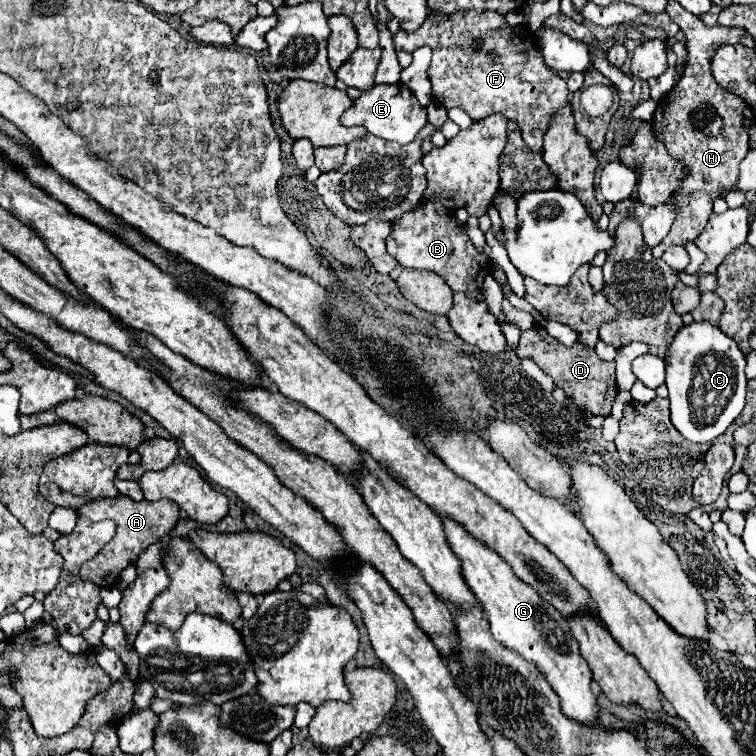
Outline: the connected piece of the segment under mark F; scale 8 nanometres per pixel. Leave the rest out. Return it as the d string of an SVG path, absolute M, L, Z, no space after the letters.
M490 10L454 12L448 16L432 12L416 32L408 34L400 28L398 34L394 36L396 50L404 50L410 54L416 48L426 46L426 44L432 48L432 62L428 68L428 80L432 82L434 100L438 100L448 110L462 108L474 120L486 118L492 112L502 112L508 120L512 120L520 126L522 138L528 144L528 148L532 148L536 152L542 150L542 136L548 128L550 114L568 102L568 88L566 88L566 80L562 80L556 72L552 72L544 64L540 50L536 46L536 40L532 38L532 34L524 26L514 26L514 30L512 30L512 26L506 24L504 16L490 12Z

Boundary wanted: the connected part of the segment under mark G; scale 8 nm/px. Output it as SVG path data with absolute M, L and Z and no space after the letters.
M440 516L446 540L460 560L462 568L462 578L470 586L472 594L478 598L480 606L484 608L492 634L498 642L506 644L508 648L516 650L524 660L534 662L540 672L546 676L548 684L556 690L560 696L560 706L566 716L576 718L580 722L592 722L596 724L596 696L590 692L590 682L592 682L592 672L586 664L586 660L578 652L578 642L572 636L568 622L564 616L550 604L546 602L534 588L524 584L502 560L500 554L496 554L492 548L488 548L482 540L474 538L464 524L456 524L450 516Z

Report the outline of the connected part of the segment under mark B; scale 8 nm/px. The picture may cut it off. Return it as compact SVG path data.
M422 202L414 210L394 220L392 234L386 238L388 252L406 268L430 270L446 280L454 292L476 292L482 288L484 278L490 274L490 258L470 242L464 224L456 220L454 212L440 202Z

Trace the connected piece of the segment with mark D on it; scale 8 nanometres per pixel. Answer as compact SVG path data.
M530 328L530 330L522 332L516 354L530 358L532 362L538 364L538 368L542 372L552 376L556 386L562 388L582 412L588 410L594 416L610 416L612 402L618 394L614 362L600 360L596 356L594 348L588 348L588 346L580 344L578 340L574 342L574 346L564 346L562 342L552 338L544 328Z

